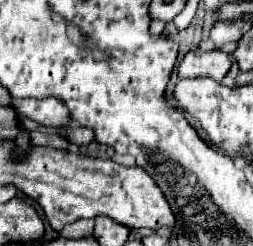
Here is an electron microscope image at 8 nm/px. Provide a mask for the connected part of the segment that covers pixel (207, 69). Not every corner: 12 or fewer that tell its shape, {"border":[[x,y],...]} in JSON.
{"border":[[192,49],[178,79],[210,77],[220,83],[232,59],[224,51]]}

